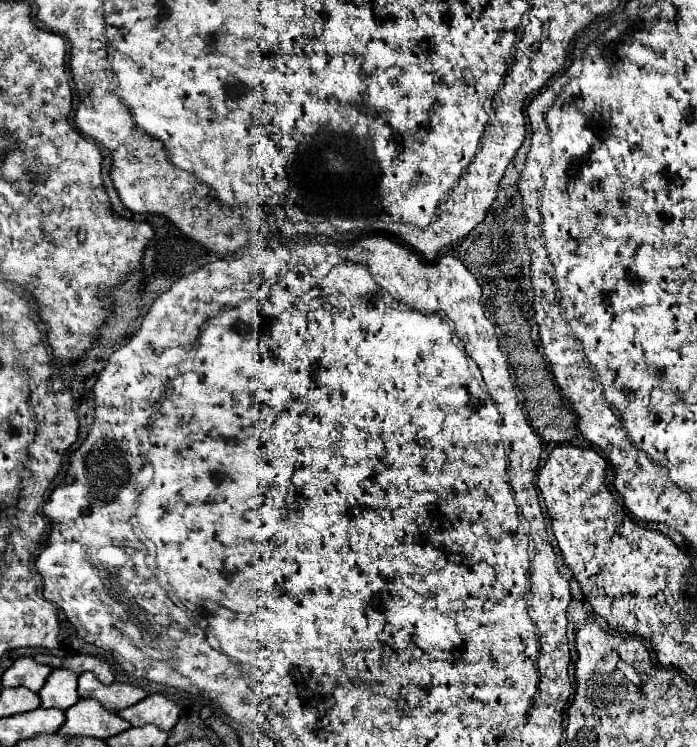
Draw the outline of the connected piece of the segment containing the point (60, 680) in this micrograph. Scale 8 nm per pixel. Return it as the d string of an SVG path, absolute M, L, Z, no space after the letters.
M66 668L52 670L52 674L46 680L46 684L38 692L40 702L42 702L40 706L42 708L62 708L62 710L68 710L78 700L76 678L78 676L74 672L70 672L70 670L66 670Z

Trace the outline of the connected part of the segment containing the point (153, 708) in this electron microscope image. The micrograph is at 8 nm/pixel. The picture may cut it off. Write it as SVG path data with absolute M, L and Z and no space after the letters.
M150 694L144 700L118 710L116 714L124 720L128 720L132 726L142 726L142 724L154 724L160 730L170 730L178 722L178 704L168 700L162 694Z

